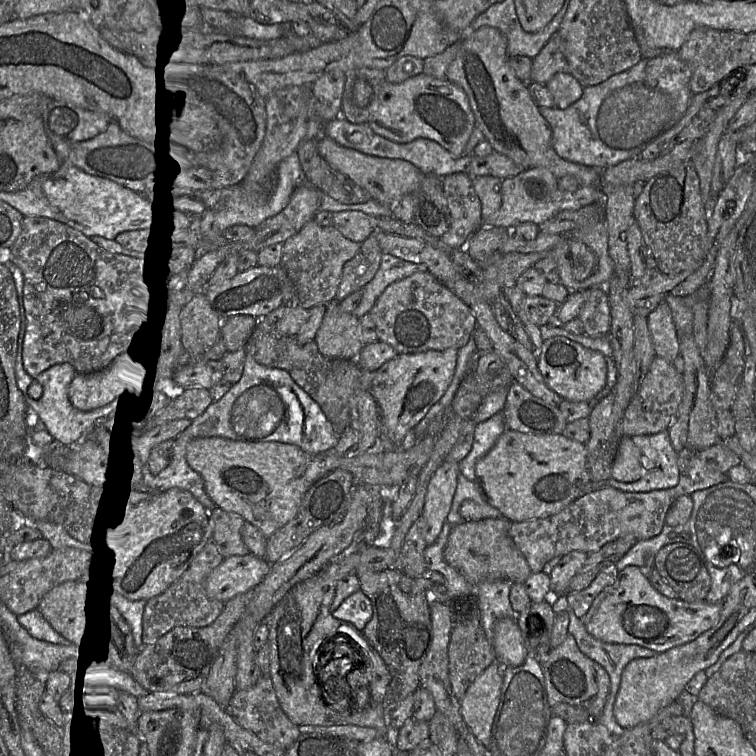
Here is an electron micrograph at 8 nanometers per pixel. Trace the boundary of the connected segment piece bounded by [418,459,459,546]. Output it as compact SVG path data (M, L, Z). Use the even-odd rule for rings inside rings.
M444 460L429 479L424 506L418 518L426 545L437 539L450 510L459 473L458 462Z

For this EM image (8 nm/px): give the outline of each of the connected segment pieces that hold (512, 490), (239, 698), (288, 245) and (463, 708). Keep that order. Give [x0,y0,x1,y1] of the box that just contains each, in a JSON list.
[[475,429,593,522],[228,675,301,750],[282,219,361,309],[460,661,503,750]]

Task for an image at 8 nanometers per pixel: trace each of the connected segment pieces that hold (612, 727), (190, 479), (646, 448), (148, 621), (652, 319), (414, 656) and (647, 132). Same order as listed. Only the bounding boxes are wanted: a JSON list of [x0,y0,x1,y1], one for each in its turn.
[[567,607,658,736],[138,354,339,513],[597,431,679,493],[142,541,225,645],[648,304,680,364],[355,564,430,720],[540,51,694,170]]

